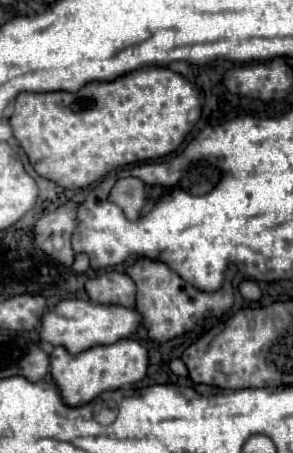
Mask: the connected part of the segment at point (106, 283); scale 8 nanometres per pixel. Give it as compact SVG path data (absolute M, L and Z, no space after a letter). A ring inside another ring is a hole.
M106 272L102 276L90 278L84 284L86 294L96 304L122 304L134 306L136 300L136 286L134 282L122 272Z

